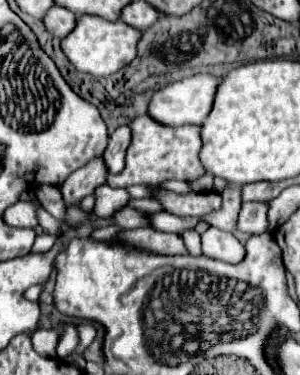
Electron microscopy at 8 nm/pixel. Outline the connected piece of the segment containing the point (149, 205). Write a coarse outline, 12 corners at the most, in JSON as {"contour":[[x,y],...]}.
{"contour":[[131,199],[129,207],[156,213],[163,207],[155,199]]}

